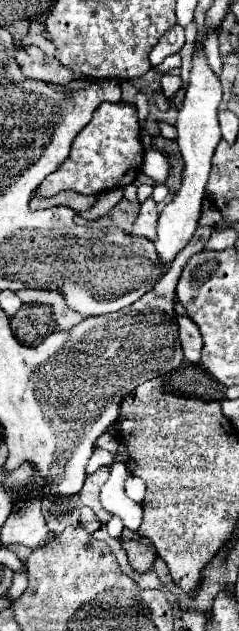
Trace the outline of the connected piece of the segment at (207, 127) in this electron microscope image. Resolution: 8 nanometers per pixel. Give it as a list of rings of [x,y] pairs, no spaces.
[[[194,51],[190,85],[186,89],[186,99],[182,103],[182,109],[178,111],[178,121],[176,121],[176,129],[178,129],[176,141],[180,145],[180,151],[182,151],[182,157],[186,163],[184,179],[182,179],[182,187],[176,193],[176,197],[160,213],[158,237],[154,241],[156,253],[162,257],[162,263],[166,267],[170,267],[176,253],[180,253],[186,247],[186,243],[192,239],[194,229],[198,227],[200,207],[202,207],[202,199],[204,199],[204,187],[208,183],[208,173],[210,173],[210,159],[214,155],[218,141],[222,139],[218,117],[216,117],[220,99],[222,99],[222,87],[220,87],[216,73],[208,67],[204,51]]]

